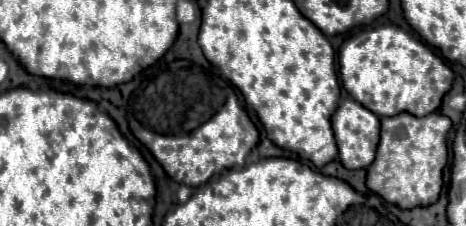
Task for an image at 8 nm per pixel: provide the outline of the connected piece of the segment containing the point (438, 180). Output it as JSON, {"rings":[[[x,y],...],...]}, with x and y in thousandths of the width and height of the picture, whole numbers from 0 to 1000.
{"rings":[[[927,496],[906,522],[893,522],[884,504],[820,518],[815,637],[807,664],[807,699],[790,743],[785,823],[803,858],[863,929],[931,903],[948,841],[948,752],[961,708],[957,655],[961,575],[966,522],[940,496]]]}

